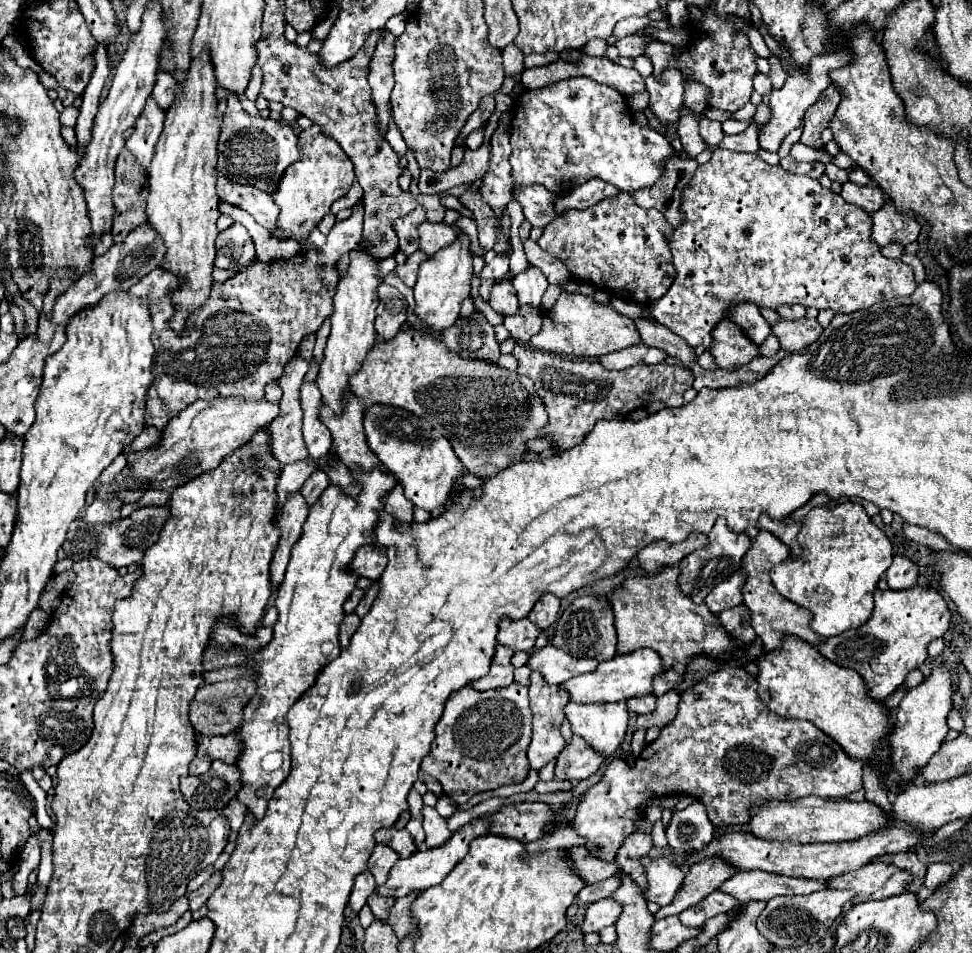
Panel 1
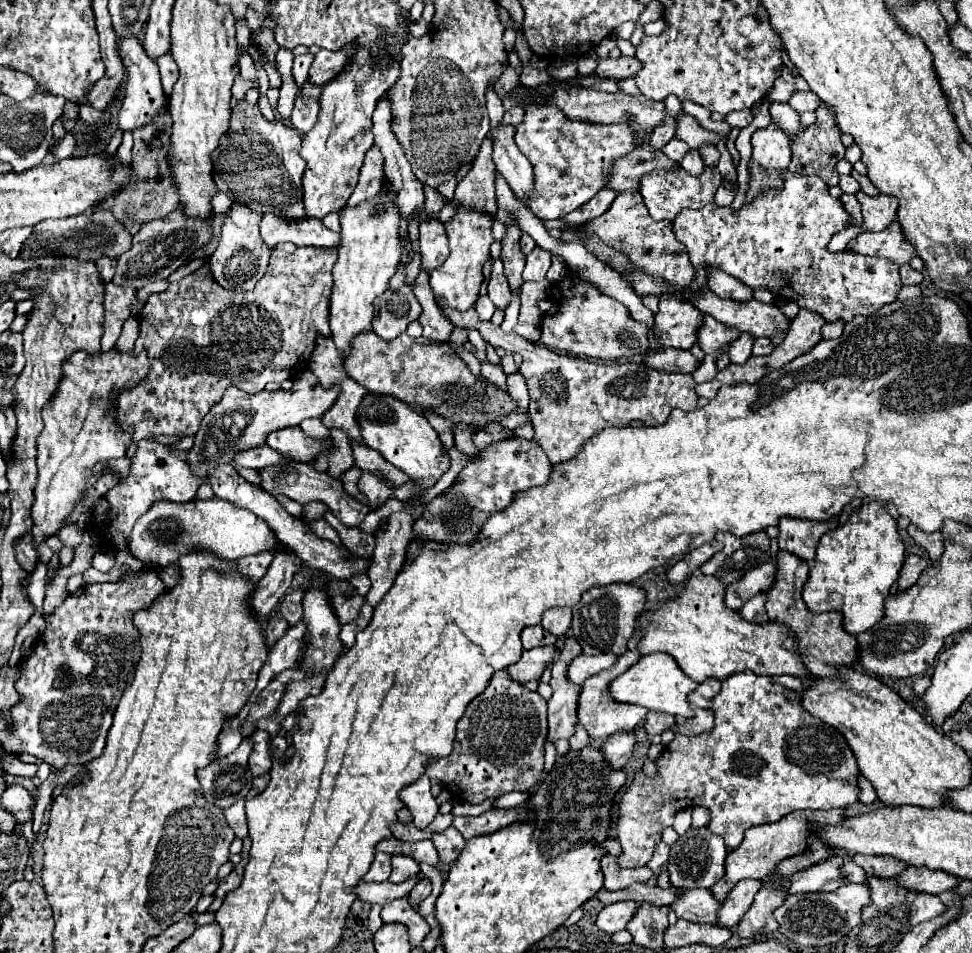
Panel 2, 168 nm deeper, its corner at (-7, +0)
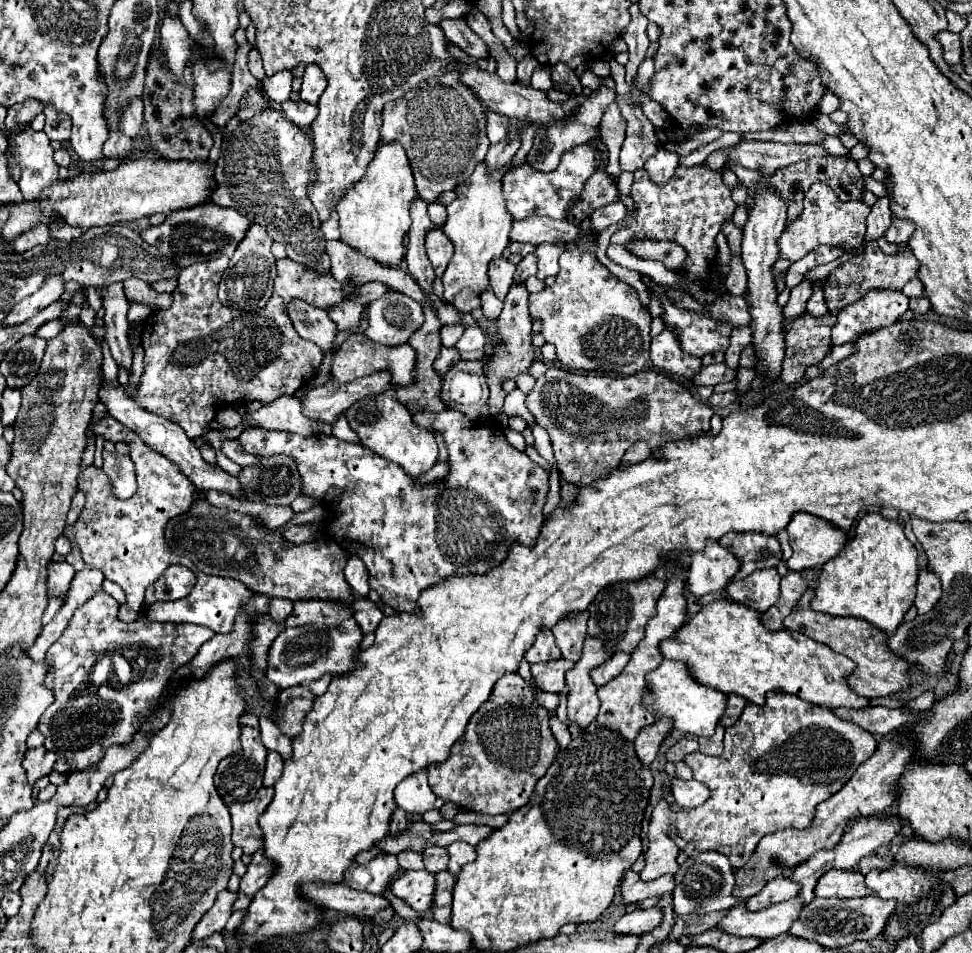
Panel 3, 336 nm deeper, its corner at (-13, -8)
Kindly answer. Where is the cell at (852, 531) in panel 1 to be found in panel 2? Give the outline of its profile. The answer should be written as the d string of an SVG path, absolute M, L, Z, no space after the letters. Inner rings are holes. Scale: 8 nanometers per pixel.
M876 501L862 505L852 511L852 515L848 517L848 521L844 525L822 535L822 539L818 543L814 565L810 569L806 585L802 589L804 603L812 613L824 613L824 611L842 613L844 615L844 631L848 631L852 635L862 633L862 631L870 629L874 623L878 623L878 619L882 619L884 599L890 593L892 583L898 579L898 571L904 563L904 557L906 557L904 543L898 535L896 521Z

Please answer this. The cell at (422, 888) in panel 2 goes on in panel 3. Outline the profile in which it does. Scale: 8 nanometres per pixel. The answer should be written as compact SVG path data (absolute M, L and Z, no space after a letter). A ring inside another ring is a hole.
M442 871L442 873L436 873L436 879L438 879L438 883L436 883L436 905L450 905L456 877L450 871Z

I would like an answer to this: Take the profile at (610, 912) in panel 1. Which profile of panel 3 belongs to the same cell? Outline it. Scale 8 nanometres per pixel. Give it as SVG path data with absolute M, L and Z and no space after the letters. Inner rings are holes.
M652 907L652 909L636 909L632 913L626 913L620 917L620 921L614 925L616 933L626 933L626 935L642 935L648 931L654 931L662 923L662 909Z

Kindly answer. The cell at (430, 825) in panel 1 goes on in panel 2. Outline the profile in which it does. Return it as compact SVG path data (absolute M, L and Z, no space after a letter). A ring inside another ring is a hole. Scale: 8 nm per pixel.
M448 827L448 829L442 831L442 833L434 833L434 835L432 835L432 843L434 843L434 847L438 849L440 861L442 861L442 863L448 863L448 865L458 859L460 851L462 851L464 845L466 845L464 837L462 837L460 831L454 829L454 827Z

